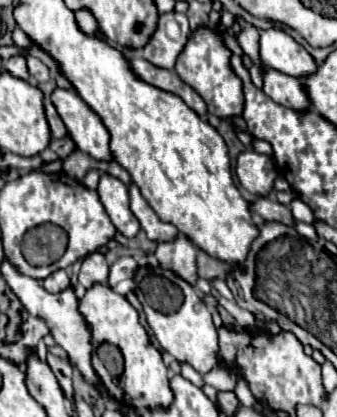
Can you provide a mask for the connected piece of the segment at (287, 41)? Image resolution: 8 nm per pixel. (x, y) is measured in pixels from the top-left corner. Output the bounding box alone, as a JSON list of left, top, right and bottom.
[259,28,317,78]

